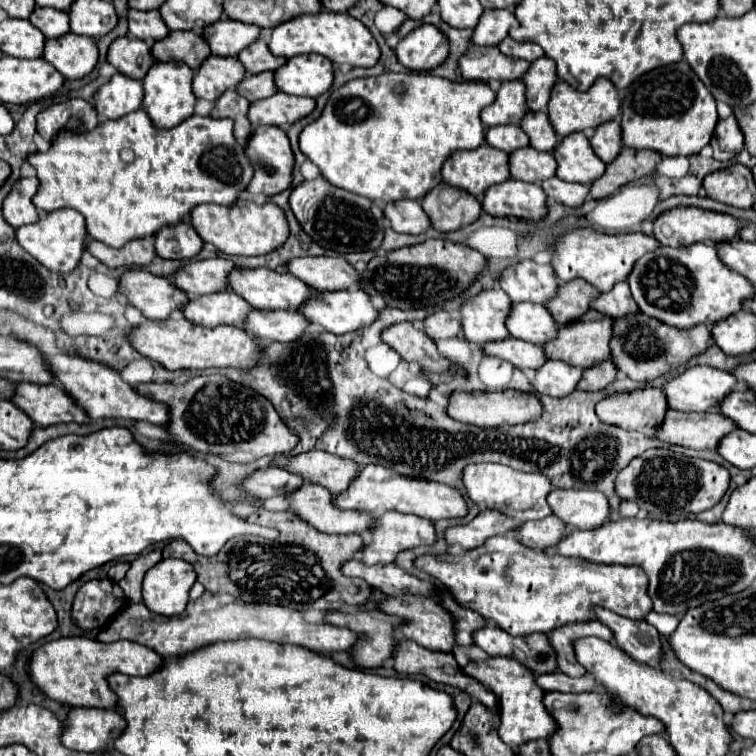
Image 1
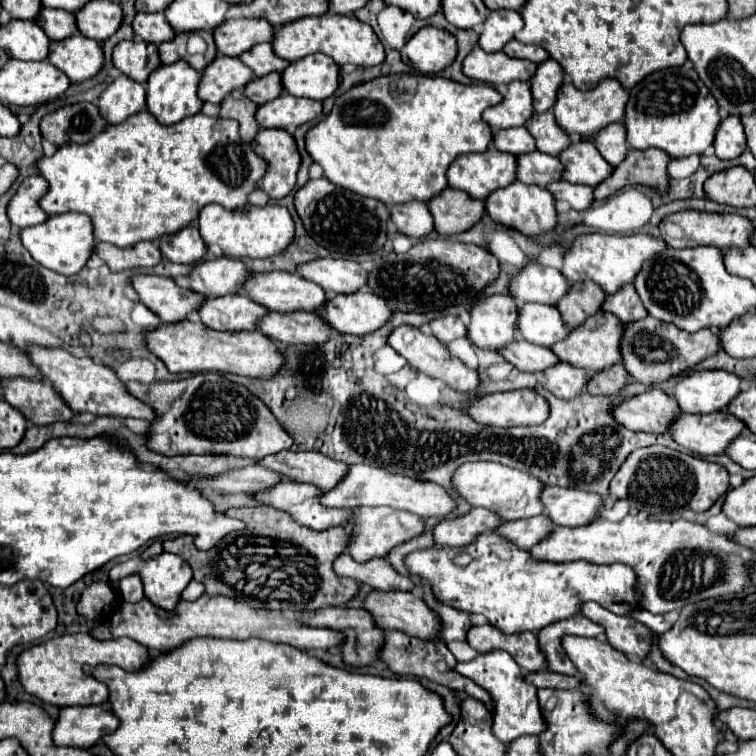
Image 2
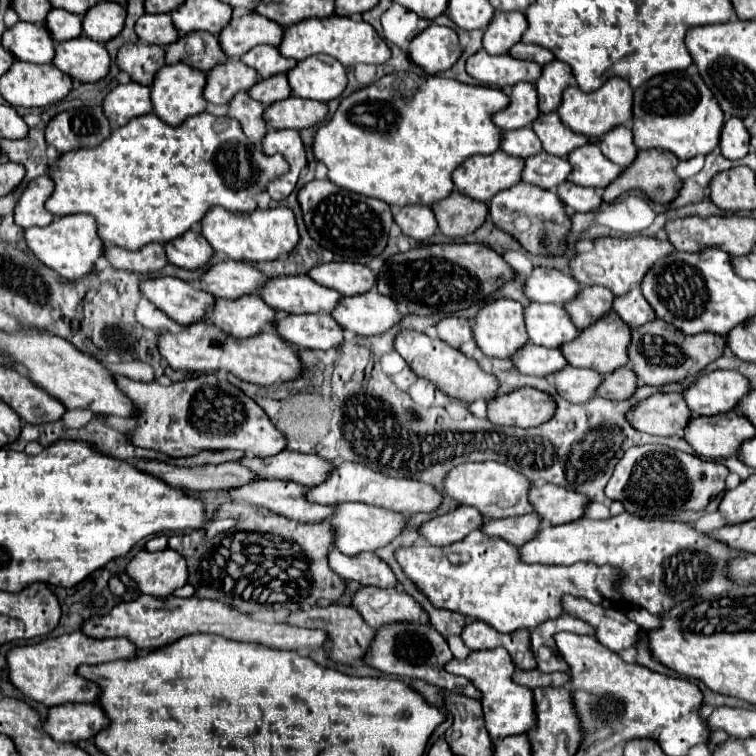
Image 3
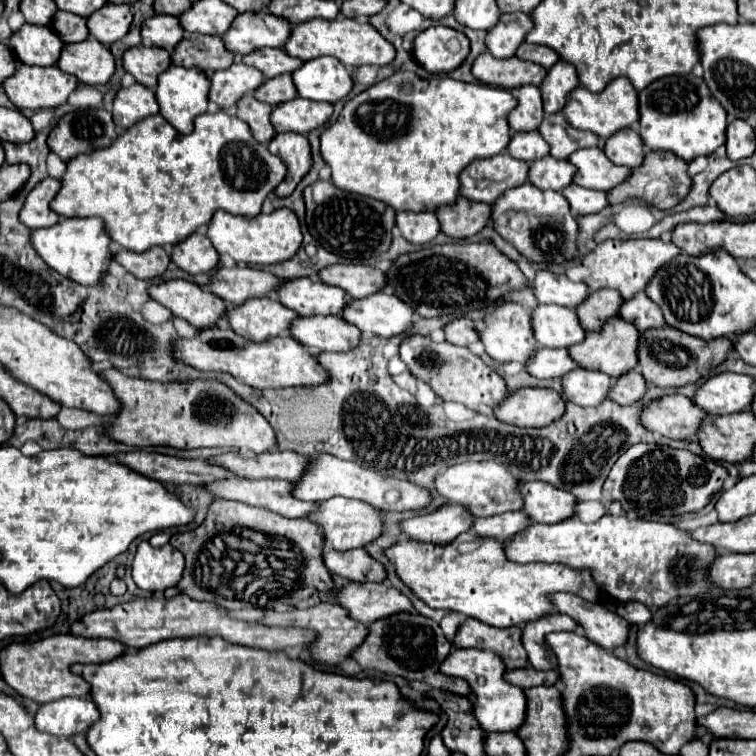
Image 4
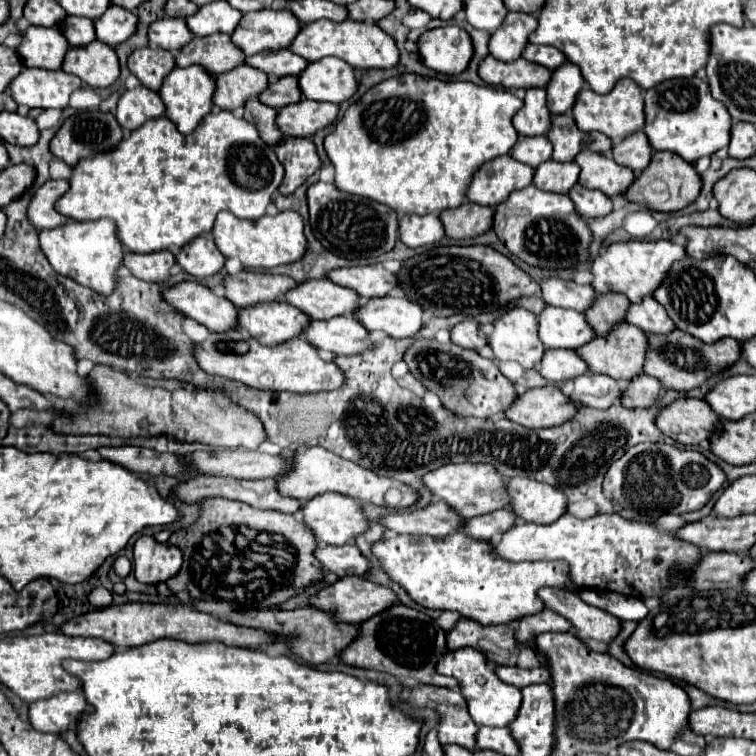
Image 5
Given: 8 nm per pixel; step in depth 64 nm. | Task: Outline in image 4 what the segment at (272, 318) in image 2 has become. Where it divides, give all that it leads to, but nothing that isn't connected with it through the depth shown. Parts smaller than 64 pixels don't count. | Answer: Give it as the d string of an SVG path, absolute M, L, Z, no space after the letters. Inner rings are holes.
M308 316L298 318L292 326L292 336L298 338L312 354L314 352L346 352L360 344L362 332L342 316Z

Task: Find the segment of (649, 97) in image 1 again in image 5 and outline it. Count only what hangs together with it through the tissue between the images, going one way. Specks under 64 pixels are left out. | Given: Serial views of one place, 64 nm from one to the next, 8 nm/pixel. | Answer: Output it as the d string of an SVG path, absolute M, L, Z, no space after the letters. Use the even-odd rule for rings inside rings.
M676 78L666 80L644 92L646 104L646 126L644 132L650 138L654 150L670 150L686 158L686 162L696 162L702 156L712 156L720 148L728 146L732 118L710 94L708 82L694 78Z

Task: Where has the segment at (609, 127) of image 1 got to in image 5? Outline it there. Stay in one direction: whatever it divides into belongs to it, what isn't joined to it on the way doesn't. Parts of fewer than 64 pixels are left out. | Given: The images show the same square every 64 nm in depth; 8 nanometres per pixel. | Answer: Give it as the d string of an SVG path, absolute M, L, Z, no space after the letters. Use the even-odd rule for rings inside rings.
M642 132L614 144L614 150L612 150L612 158L622 166L632 168L634 172L642 172L650 164L652 154L654 150L650 146L650 140Z

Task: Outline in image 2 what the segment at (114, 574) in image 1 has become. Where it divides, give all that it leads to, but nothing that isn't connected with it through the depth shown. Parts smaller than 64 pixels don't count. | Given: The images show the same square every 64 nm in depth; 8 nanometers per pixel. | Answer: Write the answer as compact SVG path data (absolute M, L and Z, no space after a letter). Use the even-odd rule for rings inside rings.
M162 552L158 556L152 558L142 558L142 556L134 556L122 564L116 564L110 570L110 580L120 580L124 576L140 576L142 584L144 584L144 596L150 598L152 602L156 602L156 606L164 606L164 610L172 610L176 606L176 602L180 600L182 590L188 586L188 582L192 580L192 570L190 566L178 556L178 554L170 554L170 552Z

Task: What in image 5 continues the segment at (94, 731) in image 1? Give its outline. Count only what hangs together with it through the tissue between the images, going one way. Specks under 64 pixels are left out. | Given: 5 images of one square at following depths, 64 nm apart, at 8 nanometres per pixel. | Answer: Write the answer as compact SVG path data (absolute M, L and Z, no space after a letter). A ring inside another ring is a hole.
M58 692L50 698L32 702L28 716L36 730L58 734L74 726L78 716L86 710L90 710L90 706L86 704L82 692Z

